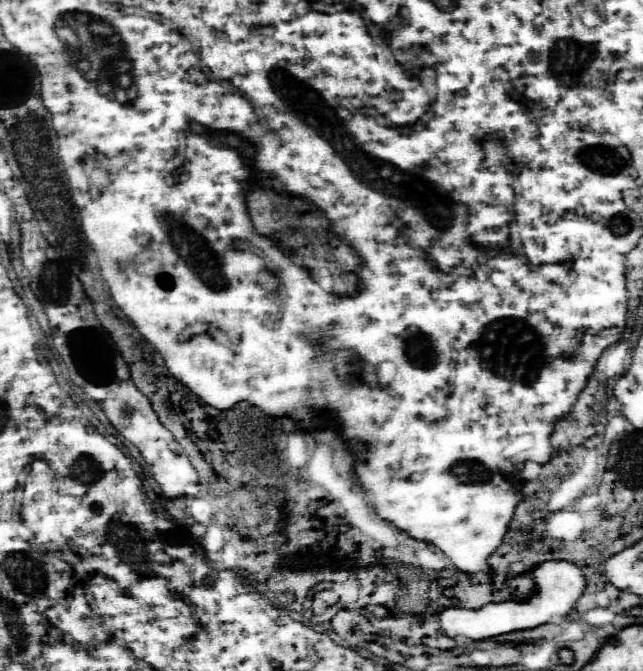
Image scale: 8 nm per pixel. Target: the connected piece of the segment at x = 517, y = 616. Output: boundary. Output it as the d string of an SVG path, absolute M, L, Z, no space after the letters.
M544 561L532 569L532 579L538 585L534 591L520 601L500 601L486 603L480 609L464 609L464 607L448 607L440 613L442 631L448 637L466 637L466 639L488 639L512 631L534 629L544 623L560 623L564 617L576 607L578 597L584 591L586 579L580 575L580 569L568 561Z

